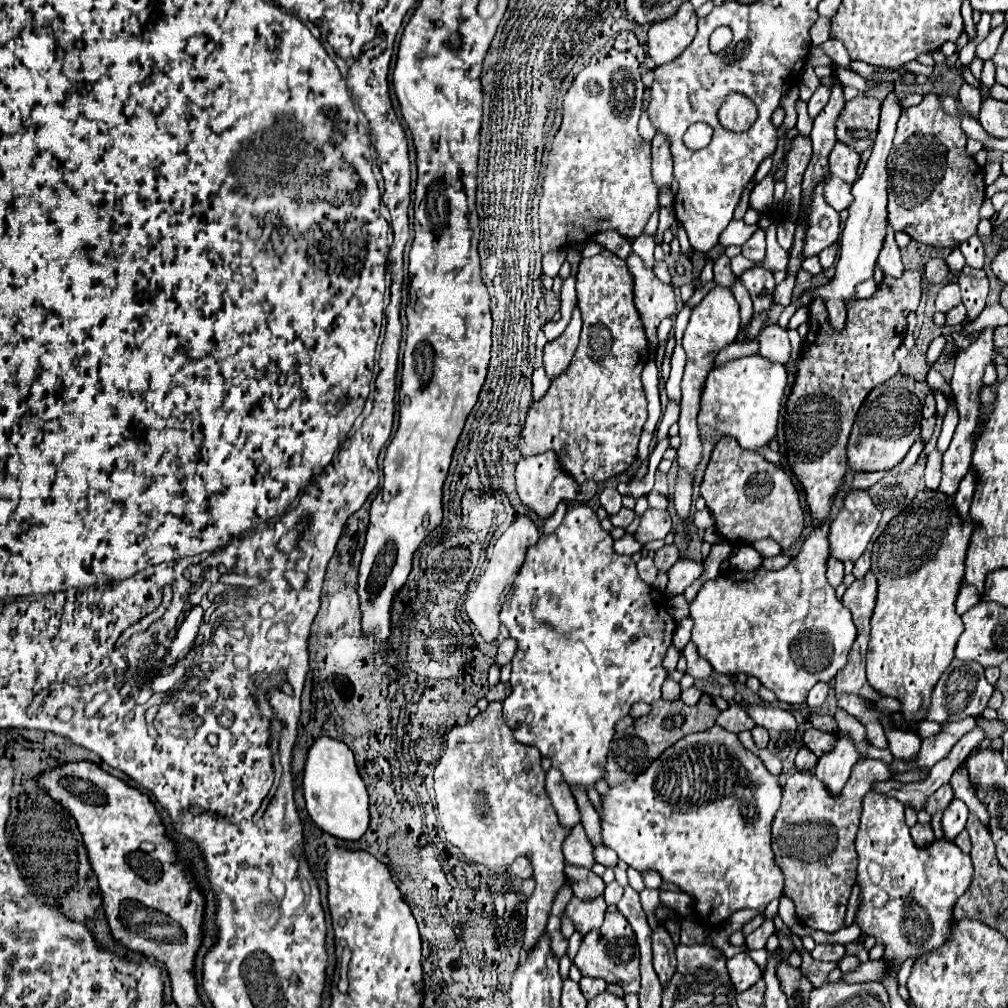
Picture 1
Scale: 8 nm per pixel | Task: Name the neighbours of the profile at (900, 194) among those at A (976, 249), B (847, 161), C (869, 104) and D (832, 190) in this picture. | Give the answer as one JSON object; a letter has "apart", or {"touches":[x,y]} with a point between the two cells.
{"A":{"touches":[967,239]},"B":"apart","C":"apart","D":"apart"}

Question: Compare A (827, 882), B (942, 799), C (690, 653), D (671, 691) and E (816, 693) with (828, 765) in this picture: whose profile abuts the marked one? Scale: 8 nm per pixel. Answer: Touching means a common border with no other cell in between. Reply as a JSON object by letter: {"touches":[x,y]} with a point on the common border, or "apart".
{"A":{"touches":[845,783]},"B":"apart","C":"apart","D":"apart","E":"apart"}

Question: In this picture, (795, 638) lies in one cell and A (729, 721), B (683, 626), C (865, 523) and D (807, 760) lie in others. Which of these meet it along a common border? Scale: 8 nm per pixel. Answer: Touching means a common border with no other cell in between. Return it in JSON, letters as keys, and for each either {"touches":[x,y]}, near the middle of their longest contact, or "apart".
{"A":"apart","B":{"touches":[693,626]},"C":{"touches":[827,537]},"D":"apart"}

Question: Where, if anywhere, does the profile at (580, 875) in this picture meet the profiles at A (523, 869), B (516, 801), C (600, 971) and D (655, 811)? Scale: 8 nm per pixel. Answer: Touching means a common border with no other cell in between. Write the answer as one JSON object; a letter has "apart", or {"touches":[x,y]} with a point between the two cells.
{"A":"apart","B":{"touches":[563,873]},"C":"apart","D":"apart"}

